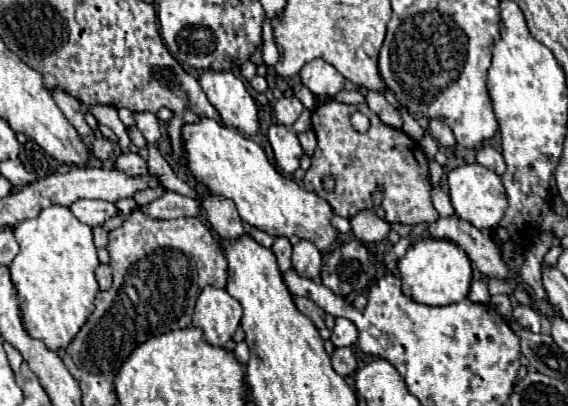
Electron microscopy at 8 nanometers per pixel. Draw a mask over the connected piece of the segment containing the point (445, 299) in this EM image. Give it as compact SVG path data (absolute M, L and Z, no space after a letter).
M420 239L410 245L408 253L398 261L402 291L424 305L450 305L466 299L472 281L472 265L468 255L444 239Z

